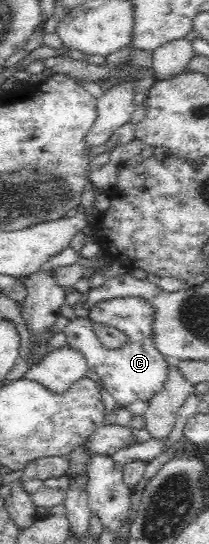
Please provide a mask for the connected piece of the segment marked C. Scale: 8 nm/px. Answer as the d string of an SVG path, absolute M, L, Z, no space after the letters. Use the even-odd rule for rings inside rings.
M126 295L114 299L110 297L92 305L87 318L70 320L61 314L52 325L51 331L63 331L66 334L68 346L82 353L90 369L96 371L99 378L104 381L108 396L114 397L119 406L126 408L134 401L149 401L168 379L171 361L156 350L153 341L152 324L155 311L154 305L142 296ZM92 323L116 327L128 335L130 343L126 343L122 349L104 349L92 329Z

